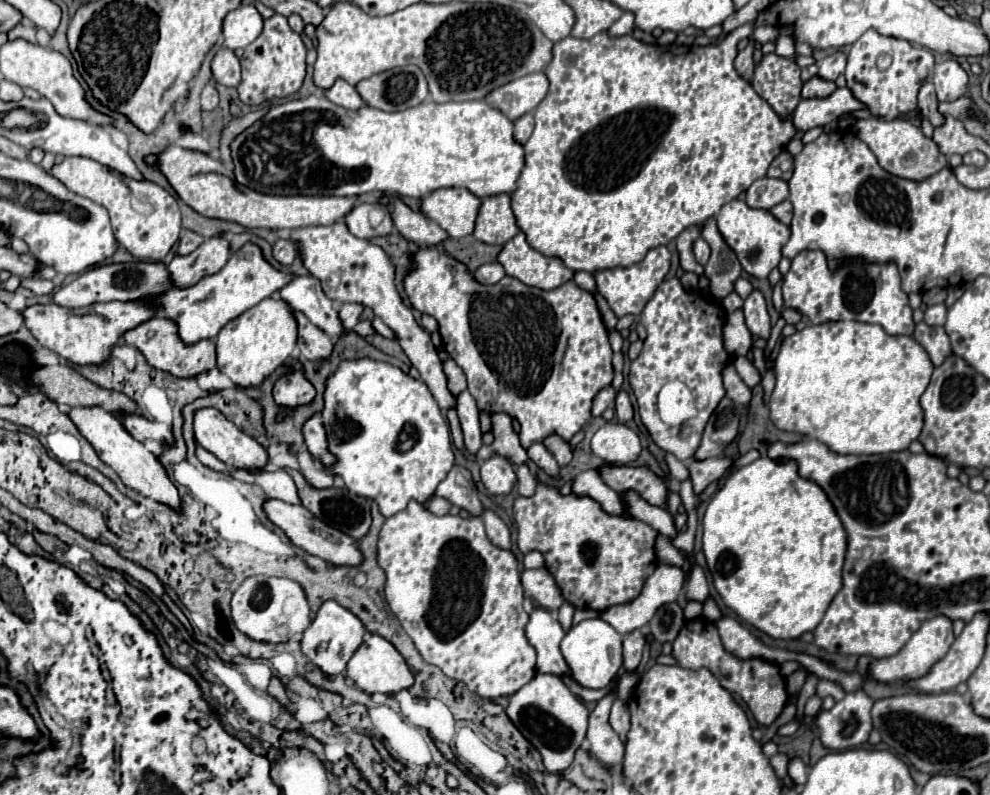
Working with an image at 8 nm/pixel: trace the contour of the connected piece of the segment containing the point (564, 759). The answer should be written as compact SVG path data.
M538 673L530 683L526 683L508 699L508 717L520 729L520 733L540 751L544 767L550 773L564 771L572 763L574 753L582 745L582 739L586 735L588 709L584 707L584 703L564 685L560 677L542 673Z

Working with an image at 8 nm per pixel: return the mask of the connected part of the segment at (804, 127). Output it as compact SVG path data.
M842 87L826 99L802 99L794 109L794 127L800 131L808 131L814 127L828 125L834 119L850 115L858 109L866 109L866 105L858 103L858 99L850 95L848 87Z

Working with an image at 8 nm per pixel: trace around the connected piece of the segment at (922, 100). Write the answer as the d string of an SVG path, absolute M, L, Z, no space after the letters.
M924 79L924 81L922 81L922 87L920 87L920 91L918 91L918 107L920 107L922 115L924 115L934 127L944 123L944 117L936 111L938 99L936 99L934 85L932 85L930 79Z

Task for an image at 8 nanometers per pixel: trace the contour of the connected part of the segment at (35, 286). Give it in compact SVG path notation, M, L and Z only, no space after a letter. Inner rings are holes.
M30 277L30 279L22 279L22 287L30 289L34 295L48 295L52 293L54 283L40 277Z

